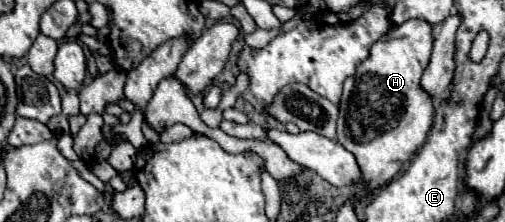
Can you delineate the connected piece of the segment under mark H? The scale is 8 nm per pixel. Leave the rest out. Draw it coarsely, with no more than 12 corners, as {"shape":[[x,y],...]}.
{"shape":[[407,20],[345,80],[337,142],[369,188],[423,146],[431,24]]}

